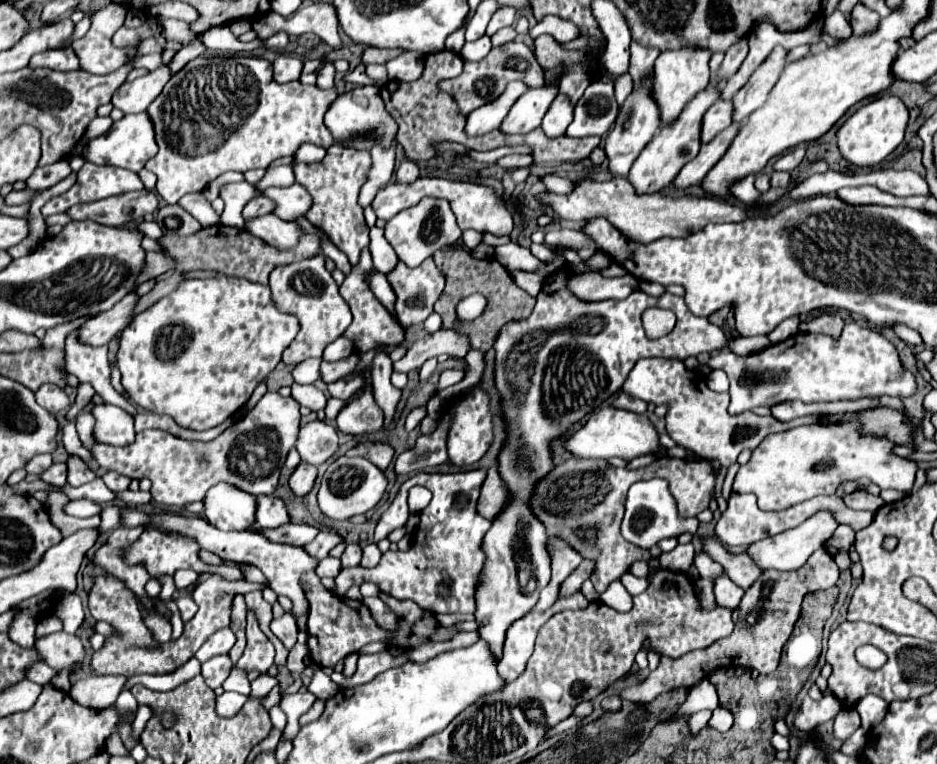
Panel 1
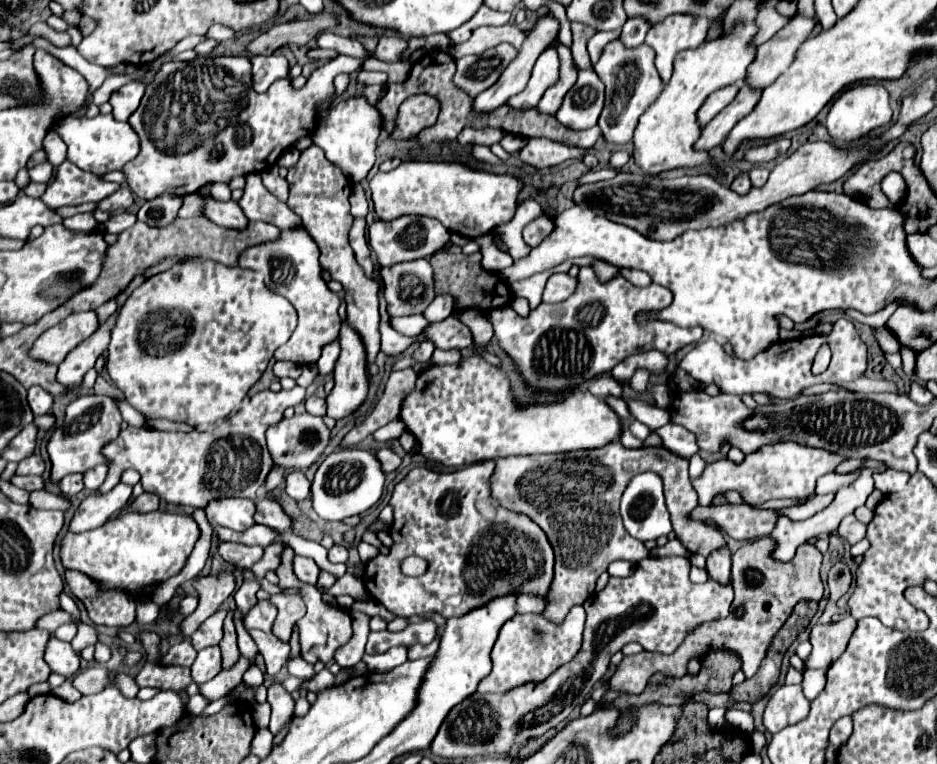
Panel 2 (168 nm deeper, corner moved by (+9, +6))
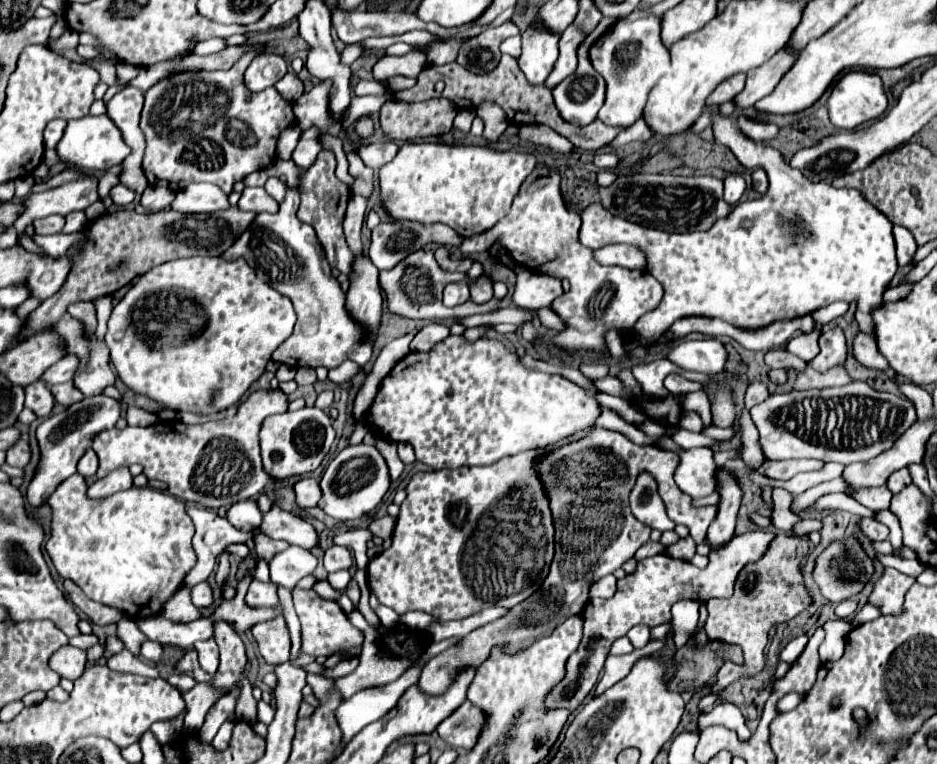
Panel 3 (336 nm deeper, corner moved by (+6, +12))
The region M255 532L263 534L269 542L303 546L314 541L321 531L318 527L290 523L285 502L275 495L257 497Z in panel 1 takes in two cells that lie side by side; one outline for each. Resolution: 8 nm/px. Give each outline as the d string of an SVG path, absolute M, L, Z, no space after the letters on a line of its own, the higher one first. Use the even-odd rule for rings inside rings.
M275 495L257 497L255 511L256 526L265 529L279 528L290 523L289 513L285 502Z
M288 523L279 528L265 529L256 526L255 532L263 534L269 542L289 544L290 546L303 546L314 541L315 536L321 531L318 527L306 524Z

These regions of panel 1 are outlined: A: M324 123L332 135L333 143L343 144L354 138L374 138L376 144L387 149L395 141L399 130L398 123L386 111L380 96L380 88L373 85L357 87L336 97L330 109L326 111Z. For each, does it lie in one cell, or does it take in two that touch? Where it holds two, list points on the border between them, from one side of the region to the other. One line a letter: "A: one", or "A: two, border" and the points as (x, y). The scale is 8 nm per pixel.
A: one

